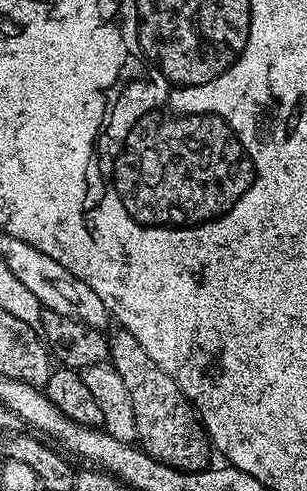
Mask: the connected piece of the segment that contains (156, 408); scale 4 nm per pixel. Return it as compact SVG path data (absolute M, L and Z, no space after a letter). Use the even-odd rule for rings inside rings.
M116 326L108 336L108 354L110 363L118 374L122 374L122 382L126 382L126 391L130 393L130 402L134 402L134 422L136 423L136 440L139 447L155 460L161 460L171 468L180 472L201 472L209 467L214 449L208 434L200 423L196 409L188 403L184 391L174 382L146 350L142 350L142 342L134 338L126 329Z

